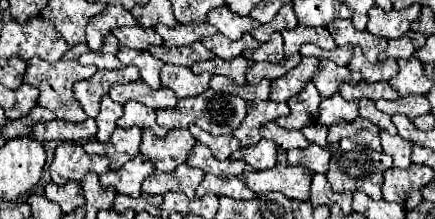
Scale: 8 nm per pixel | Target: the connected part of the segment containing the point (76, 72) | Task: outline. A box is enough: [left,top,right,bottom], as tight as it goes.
[24,58,96,122]

